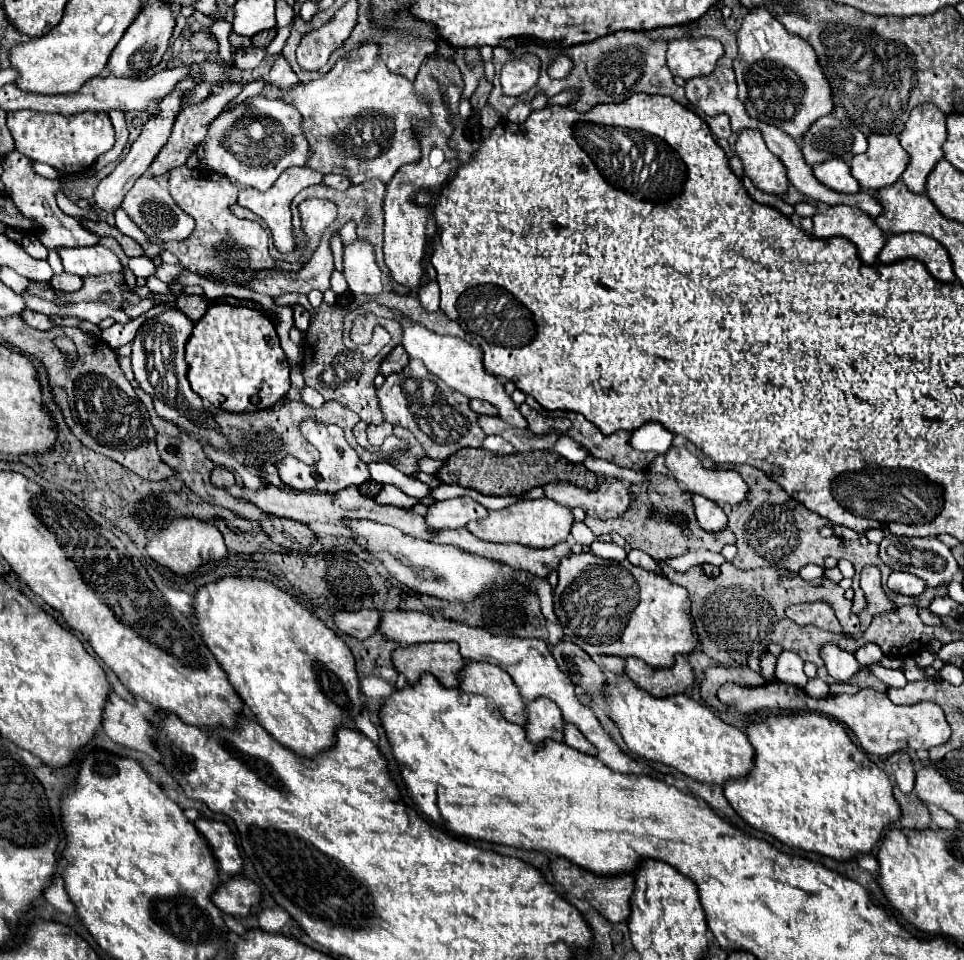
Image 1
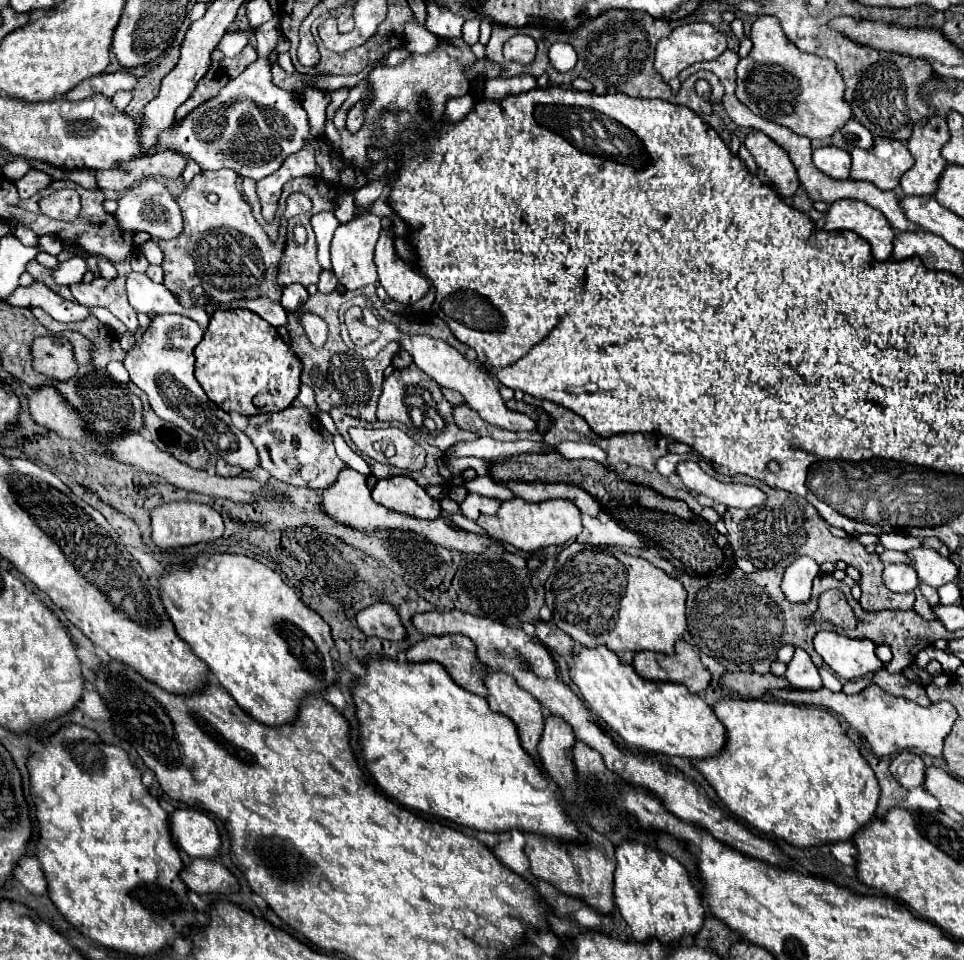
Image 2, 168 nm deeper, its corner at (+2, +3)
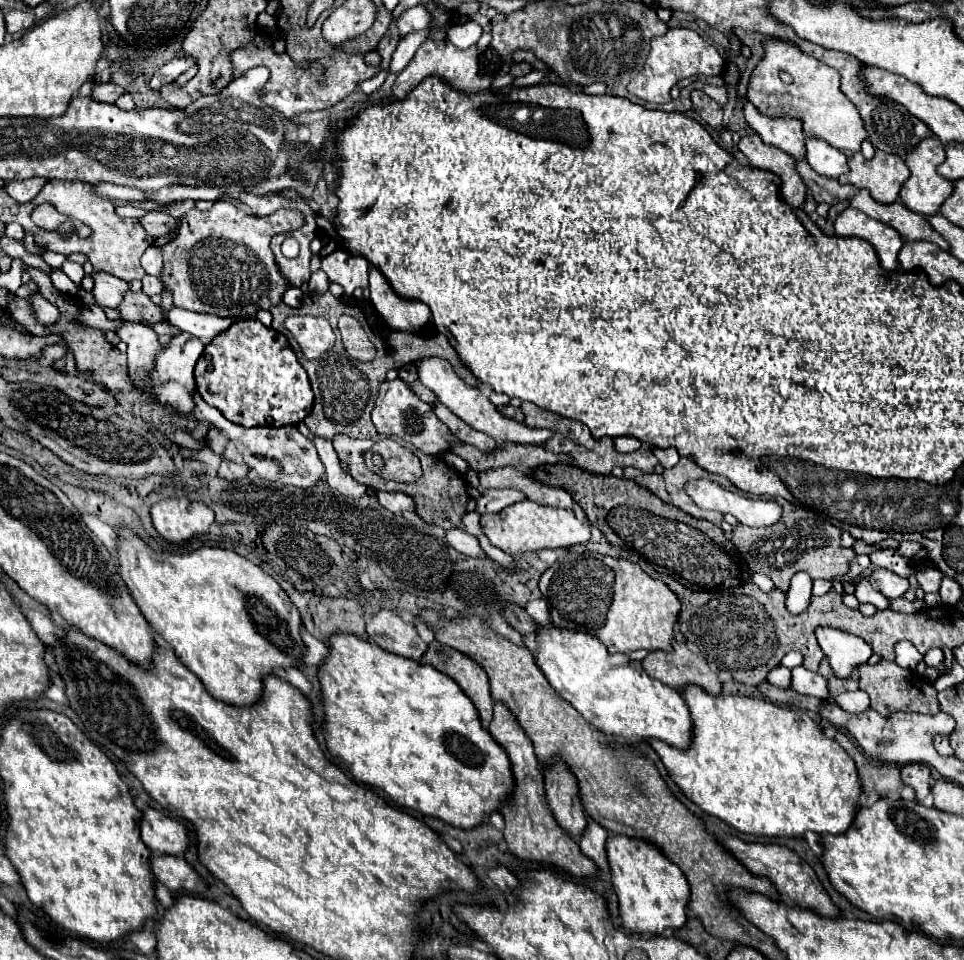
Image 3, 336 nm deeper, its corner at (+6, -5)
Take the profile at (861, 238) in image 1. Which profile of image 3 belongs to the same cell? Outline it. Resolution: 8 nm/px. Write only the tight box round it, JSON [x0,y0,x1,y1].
[834,208,904,272]

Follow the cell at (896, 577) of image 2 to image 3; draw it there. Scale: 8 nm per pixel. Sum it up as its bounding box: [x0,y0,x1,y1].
[870,568,908,600]

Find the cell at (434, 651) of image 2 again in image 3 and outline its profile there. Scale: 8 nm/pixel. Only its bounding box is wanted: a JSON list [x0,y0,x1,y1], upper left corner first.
[420,640,492,728]

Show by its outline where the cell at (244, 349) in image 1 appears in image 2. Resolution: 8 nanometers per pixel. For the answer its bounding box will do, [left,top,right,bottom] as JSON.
[194,308,300,414]

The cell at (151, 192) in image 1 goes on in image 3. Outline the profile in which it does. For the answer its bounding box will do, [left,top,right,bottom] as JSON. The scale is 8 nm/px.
[142,210,178,238]

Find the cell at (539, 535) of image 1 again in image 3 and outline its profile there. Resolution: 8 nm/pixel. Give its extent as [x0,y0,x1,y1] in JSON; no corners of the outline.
[482,500,590,556]

